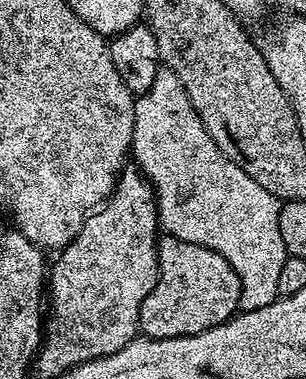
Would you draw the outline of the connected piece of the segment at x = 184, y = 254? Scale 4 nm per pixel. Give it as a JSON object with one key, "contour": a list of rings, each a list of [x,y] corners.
{"contour":[[[167,233],[159,236],[156,253],[160,257],[158,281],[140,306],[141,336],[173,339],[197,335],[228,322],[237,314],[240,306],[240,278],[226,257]]]}

